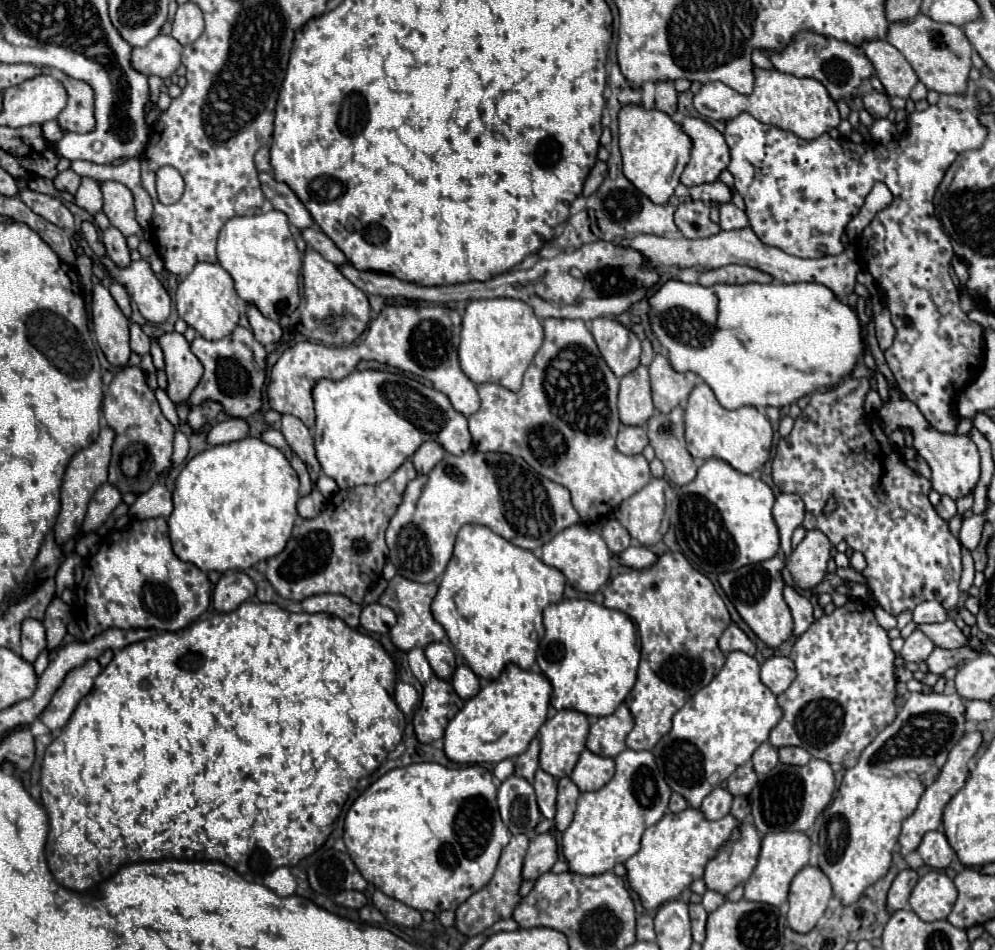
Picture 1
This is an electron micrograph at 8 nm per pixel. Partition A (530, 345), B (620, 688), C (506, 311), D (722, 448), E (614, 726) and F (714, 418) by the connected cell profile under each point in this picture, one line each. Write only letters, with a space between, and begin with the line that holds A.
A C
B
D F
E

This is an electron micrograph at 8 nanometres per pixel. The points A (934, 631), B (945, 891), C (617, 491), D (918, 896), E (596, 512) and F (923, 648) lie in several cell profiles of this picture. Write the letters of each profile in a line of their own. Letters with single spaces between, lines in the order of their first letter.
A
B D
C E
F

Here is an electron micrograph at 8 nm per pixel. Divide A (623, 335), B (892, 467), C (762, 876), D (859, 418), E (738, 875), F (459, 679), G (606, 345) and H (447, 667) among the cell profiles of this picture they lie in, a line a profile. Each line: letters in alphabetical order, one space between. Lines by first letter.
A G
B D
C
E
F
H

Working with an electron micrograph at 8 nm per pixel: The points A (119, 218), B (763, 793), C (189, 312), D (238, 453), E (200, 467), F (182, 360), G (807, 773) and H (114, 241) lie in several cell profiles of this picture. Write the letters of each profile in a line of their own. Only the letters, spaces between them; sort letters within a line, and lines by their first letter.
A
B G
C
D E
F
H

